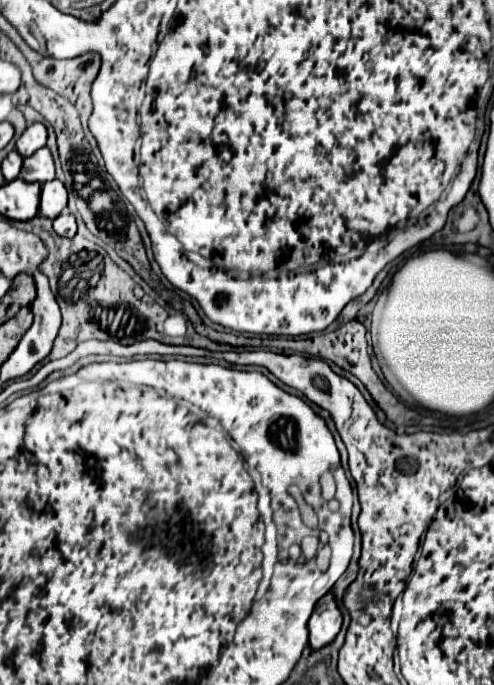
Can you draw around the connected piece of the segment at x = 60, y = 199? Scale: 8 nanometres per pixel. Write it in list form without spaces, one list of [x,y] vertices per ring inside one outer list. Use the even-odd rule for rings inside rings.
[[[60,180],[46,182],[42,186],[42,196],[40,196],[40,214],[46,218],[56,218],[64,208],[68,206],[68,190]]]

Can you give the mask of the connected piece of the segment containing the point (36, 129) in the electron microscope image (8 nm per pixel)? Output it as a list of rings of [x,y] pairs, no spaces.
[[[30,124],[24,134],[16,142],[16,150],[26,158],[32,156],[38,148],[46,146],[46,126],[44,124]]]

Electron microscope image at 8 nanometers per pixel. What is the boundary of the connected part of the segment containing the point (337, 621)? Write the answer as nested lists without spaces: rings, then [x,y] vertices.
[[[326,594],[318,600],[318,606],[314,608],[314,614],[310,616],[308,630],[310,630],[310,648],[320,650],[322,646],[328,646],[342,626],[342,614],[336,606],[334,594]]]

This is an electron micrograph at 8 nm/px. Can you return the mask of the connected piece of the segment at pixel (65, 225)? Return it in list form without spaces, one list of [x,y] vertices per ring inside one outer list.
[[[64,210],[56,220],[54,220],[54,230],[64,236],[64,238],[74,238],[76,236],[76,218],[68,210]]]

